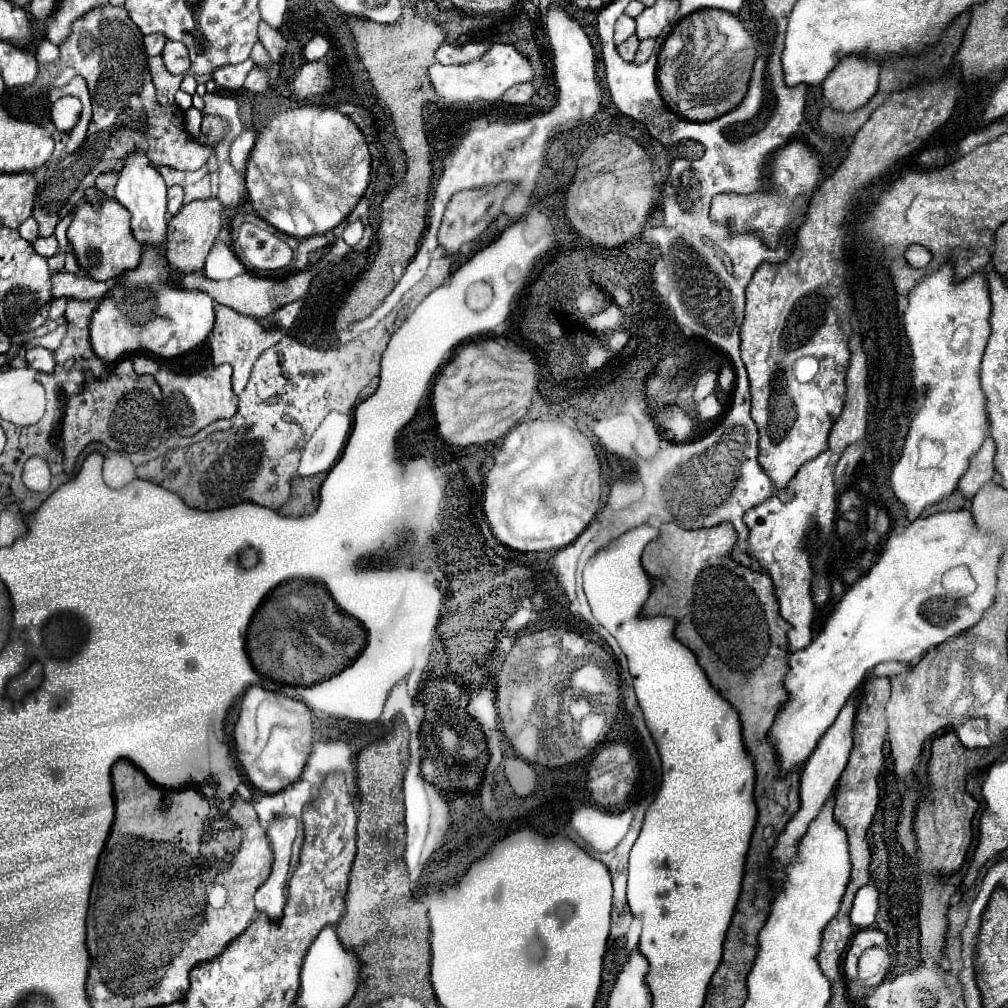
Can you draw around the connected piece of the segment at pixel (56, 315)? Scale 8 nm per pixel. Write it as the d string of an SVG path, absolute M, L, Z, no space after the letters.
M53 298L49 302L49 318L51 320L61 320L63 318L63 310L65 310L65 298Z

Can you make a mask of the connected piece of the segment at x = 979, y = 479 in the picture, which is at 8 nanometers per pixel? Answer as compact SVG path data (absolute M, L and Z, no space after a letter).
M991 436L985 438L979 452L973 456L973 462L965 476L959 482L959 492L965 500L973 500L973 496L987 486L995 476L995 442Z

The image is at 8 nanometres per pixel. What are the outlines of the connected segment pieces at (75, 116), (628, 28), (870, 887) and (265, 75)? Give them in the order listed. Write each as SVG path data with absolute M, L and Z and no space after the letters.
M65 96L65 98L59 98L51 106L51 120L53 120L55 128L61 132L73 130L73 126L79 122L79 116L81 116L81 100L79 98Z
M627 14L619 16L619 20L617 20L617 24L615 24L615 42L617 42L617 44L625 42L633 32L635 32L635 20L629 18Z
M871 882L857 890L853 908L851 908L851 924L855 928L869 928L875 924L875 914L879 908L877 898L879 898L879 892L877 892L875 884L871 884Z
M255 64L253 70L249 72L247 80L245 80L245 88L249 92L261 94L261 92L267 90L267 86L269 86L269 70L263 68L263 66L259 66L259 64Z

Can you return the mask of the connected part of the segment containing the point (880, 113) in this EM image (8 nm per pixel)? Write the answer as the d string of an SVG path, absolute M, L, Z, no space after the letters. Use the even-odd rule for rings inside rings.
M943 74L937 80L921 80L921 86L909 86L905 90L893 92L885 104L881 104L855 134L849 154L843 164L829 176L821 188L813 194L805 222L797 232L797 246L791 258L783 264L761 264L753 280L747 286L745 318L741 324L741 358L749 372L751 384L751 418L759 428L759 464L769 474L775 484L775 492L785 496L787 482L797 474L799 466L813 460L817 454L827 450L827 436L833 422L843 410L845 396L845 372L849 368L849 334L851 334L851 304L847 296L849 268L845 264L845 244L847 234L843 228L845 218L851 214L853 200L857 192L867 186L877 174L883 174L903 156L917 150L939 126L947 122L957 102L959 78L957 74ZM803 356L813 356L819 360L819 372L809 382L799 382L795 376L795 362Z

